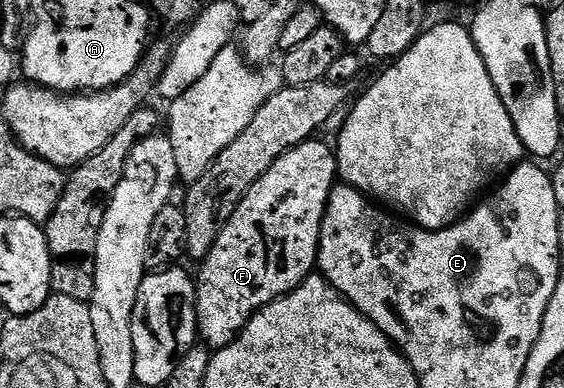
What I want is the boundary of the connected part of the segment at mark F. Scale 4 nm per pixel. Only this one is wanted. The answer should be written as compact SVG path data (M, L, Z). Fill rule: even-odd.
M310 139L303 142L302 145L296 145L291 151L287 151L275 162L272 167L264 173L258 181L253 184L251 191L247 191L247 195L237 204L235 215L231 215L231 219L227 223L227 227L223 227L223 231L219 235L219 239L215 239L215 247L211 247L211 251L206 255L204 261L200 262L198 273L195 273L195 284L197 287L197 332L200 340L208 345L210 350L216 351L230 345L234 339L239 336L245 329L250 319L255 313L265 305L277 301L284 295L290 293L295 287L299 287L305 282L306 277L314 272L317 265L317 248L319 247L319 239L321 238L321 228L323 227L323 215L329 206L329 196L333 190L333 186L338 184L337 176L337 154L334 146L329 145L325 141L317 141L321 139Z

